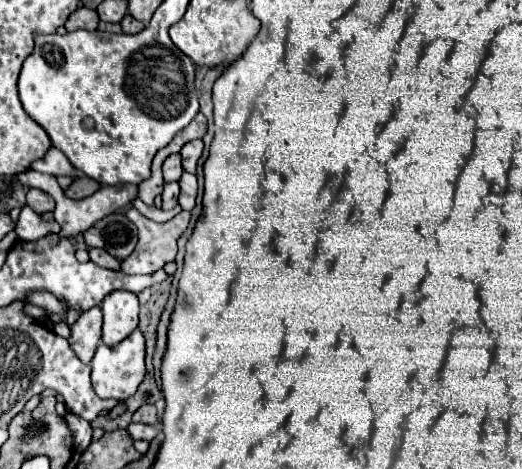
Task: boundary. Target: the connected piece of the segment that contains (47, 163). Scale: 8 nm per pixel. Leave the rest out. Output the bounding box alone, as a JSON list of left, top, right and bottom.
[31,149,77,177]

